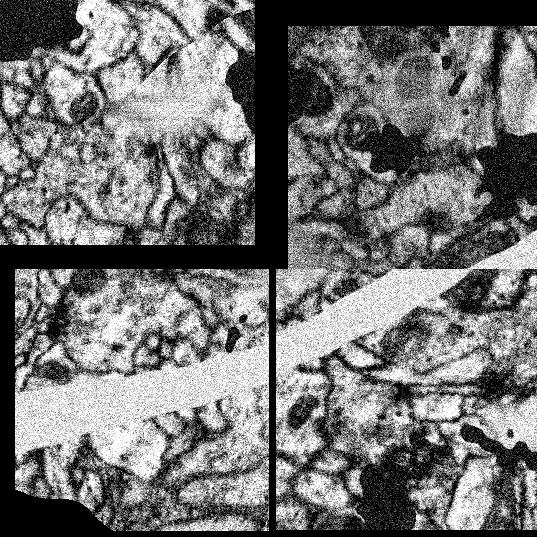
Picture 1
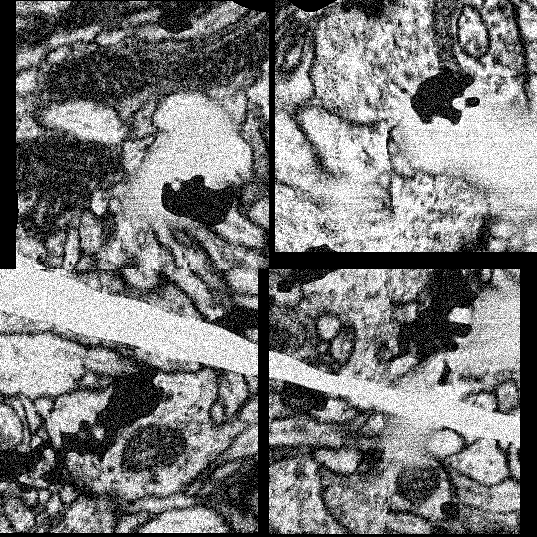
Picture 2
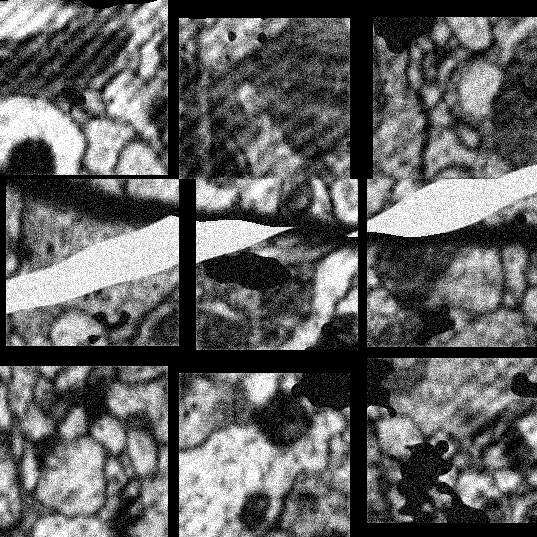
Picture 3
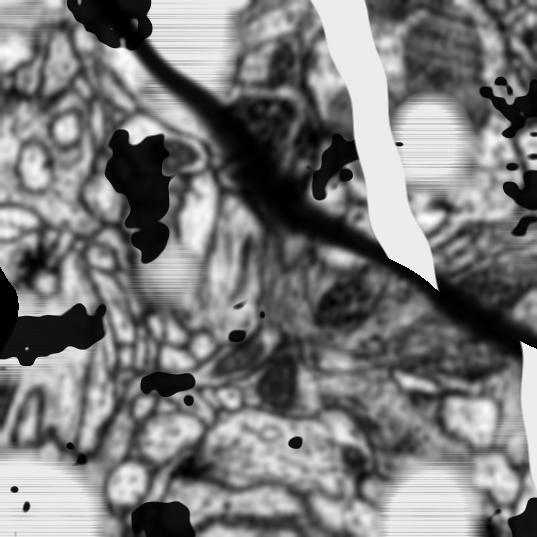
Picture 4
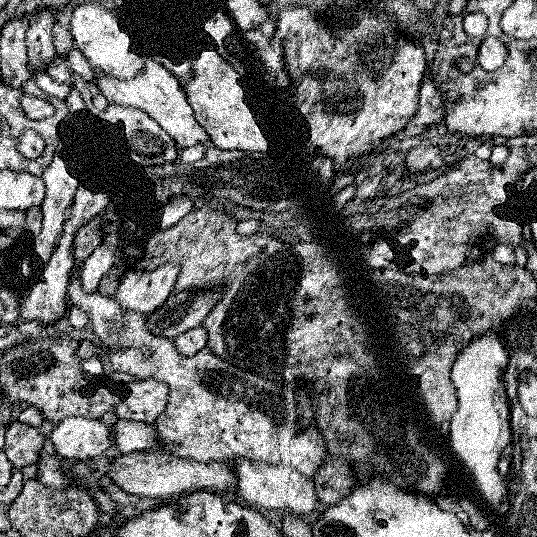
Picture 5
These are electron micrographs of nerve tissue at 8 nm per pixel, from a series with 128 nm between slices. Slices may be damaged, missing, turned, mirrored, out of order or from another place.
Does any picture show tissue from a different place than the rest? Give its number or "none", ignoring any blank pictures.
none

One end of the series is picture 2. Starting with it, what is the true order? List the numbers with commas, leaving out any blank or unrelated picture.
2, 1, 3, 4, 5

